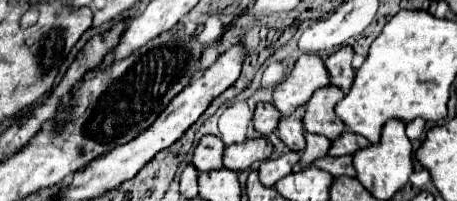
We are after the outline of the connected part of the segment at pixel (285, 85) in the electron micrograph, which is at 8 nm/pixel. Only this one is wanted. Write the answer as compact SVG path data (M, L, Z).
M303 54L293 72L275 88L273 104L281 112L281 116L289 116L297 110L297 106L307 104L313 92L327 86L327 66L319 54Z

